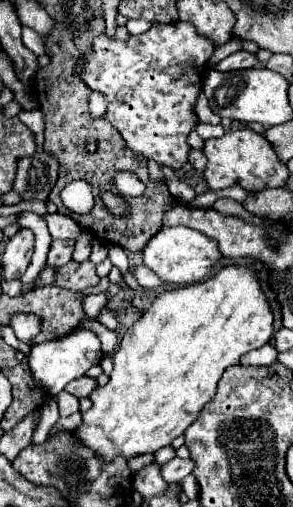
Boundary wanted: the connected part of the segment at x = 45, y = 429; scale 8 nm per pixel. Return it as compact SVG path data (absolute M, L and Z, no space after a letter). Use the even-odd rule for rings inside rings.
M51 397L41 408L40 422L33 434L31 444L44 443L47 440L50 430L59 418L56 398Z

